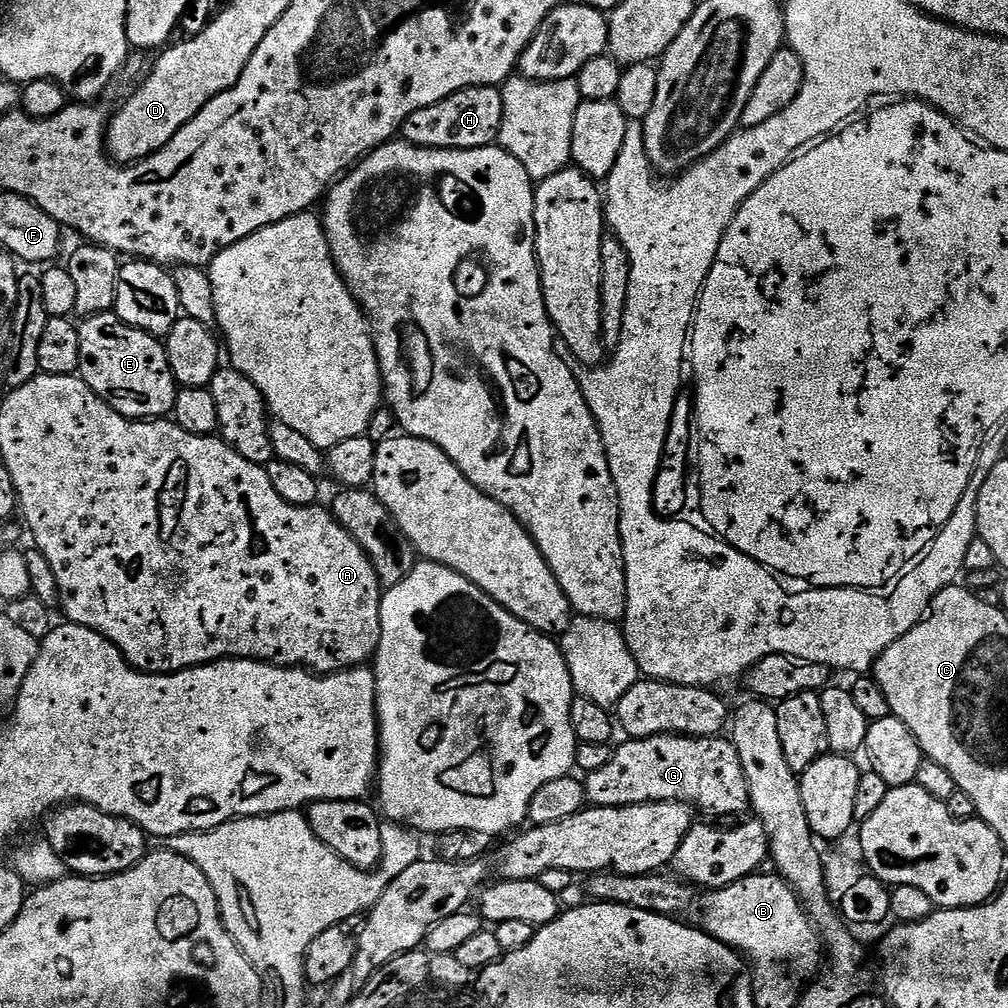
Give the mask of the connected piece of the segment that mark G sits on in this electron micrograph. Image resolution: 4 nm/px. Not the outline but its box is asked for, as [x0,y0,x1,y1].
[586,736,751,816]

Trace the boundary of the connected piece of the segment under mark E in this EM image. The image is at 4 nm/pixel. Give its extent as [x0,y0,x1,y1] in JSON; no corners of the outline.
[79,311,178,420]

